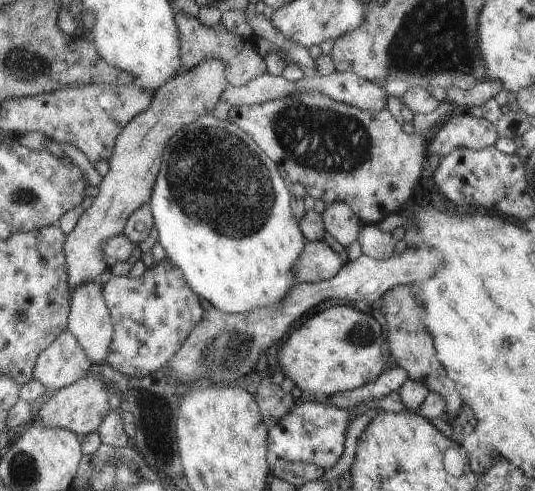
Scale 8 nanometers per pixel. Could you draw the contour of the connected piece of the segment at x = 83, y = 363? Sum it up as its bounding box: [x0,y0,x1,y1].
[32,330,92,392]

